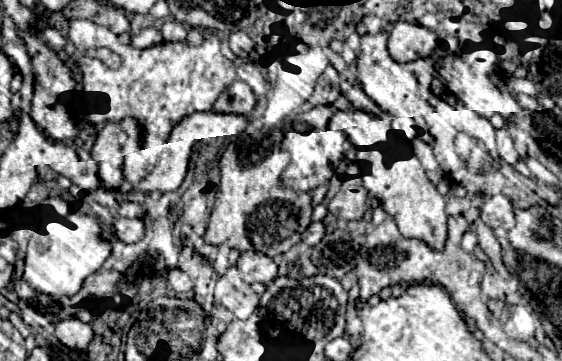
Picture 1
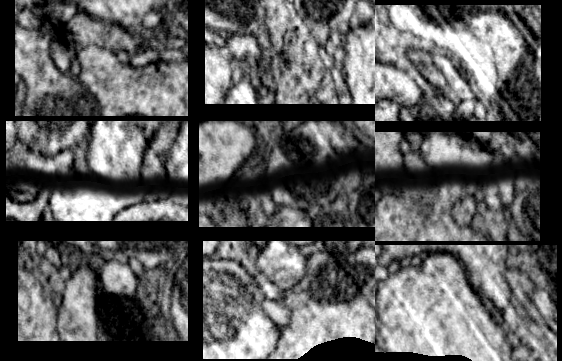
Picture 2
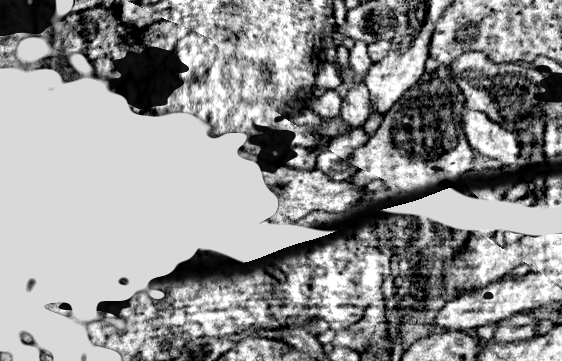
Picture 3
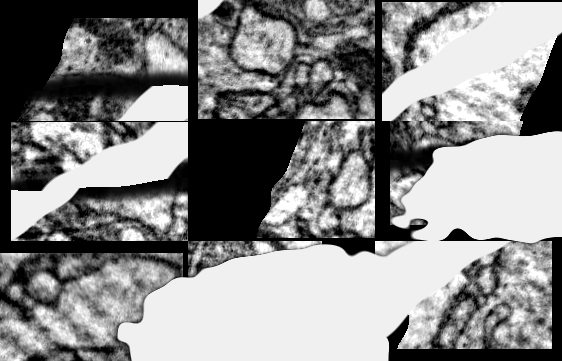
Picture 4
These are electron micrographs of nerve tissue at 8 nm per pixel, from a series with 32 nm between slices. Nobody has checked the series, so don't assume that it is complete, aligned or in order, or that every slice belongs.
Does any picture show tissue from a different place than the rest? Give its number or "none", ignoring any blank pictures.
3

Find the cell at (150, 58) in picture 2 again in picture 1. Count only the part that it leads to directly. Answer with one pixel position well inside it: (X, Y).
(147, 37)

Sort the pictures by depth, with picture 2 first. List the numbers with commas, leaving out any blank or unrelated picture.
2, 1, 4

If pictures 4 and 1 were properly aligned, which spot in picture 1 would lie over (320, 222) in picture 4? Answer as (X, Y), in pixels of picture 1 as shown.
(368, 19)

